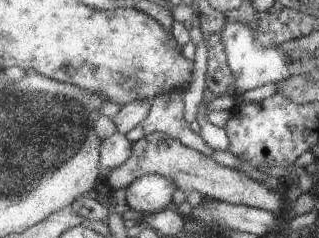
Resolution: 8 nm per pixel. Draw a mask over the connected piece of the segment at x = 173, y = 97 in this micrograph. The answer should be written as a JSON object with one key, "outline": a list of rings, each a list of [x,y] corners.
{"outline":[[[182,88],[156,96],[148,118],[128,132],[127,137],[135,143],[142,140],[143,136],[155,132],[178,139],[184,146],[202,154],[208,156],[214,154],[214,149],[206,144],[206,140],[200,136],[200,133],[192,132],[190,124],[184,120],[184,90]]]}

